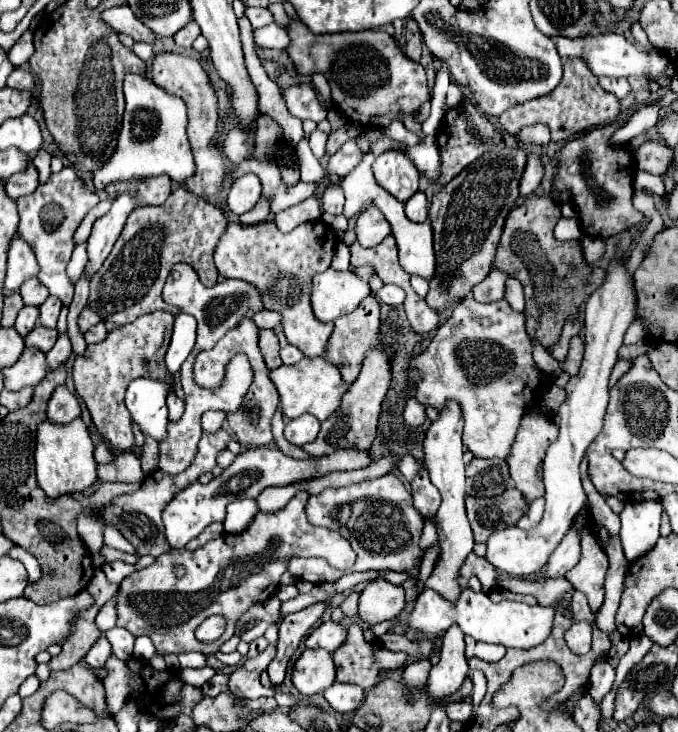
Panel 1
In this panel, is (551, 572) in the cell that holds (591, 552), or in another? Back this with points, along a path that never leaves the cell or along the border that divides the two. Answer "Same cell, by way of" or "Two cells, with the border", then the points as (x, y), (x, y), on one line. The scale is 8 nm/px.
Two cells, with the border (565, 577), (576, 566), (577, 561), (580, 561), (579, 529), (582, 525)

